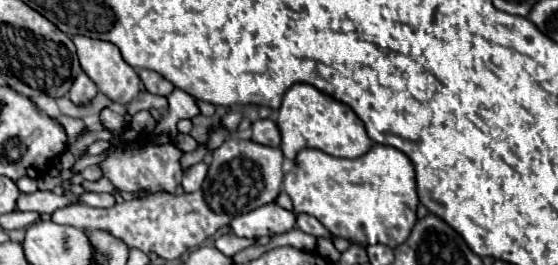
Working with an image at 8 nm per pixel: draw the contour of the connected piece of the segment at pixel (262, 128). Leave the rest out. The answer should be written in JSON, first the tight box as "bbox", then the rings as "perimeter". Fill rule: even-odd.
{"bbox":[251,119,281,147],"perimeter":[[[259,119],[251,125],[251,129],[253,129],[251,141],[259,143],[259,145],[267,145],[267,147],[279,147],[281,145],[279,129],[271,119]]]}

